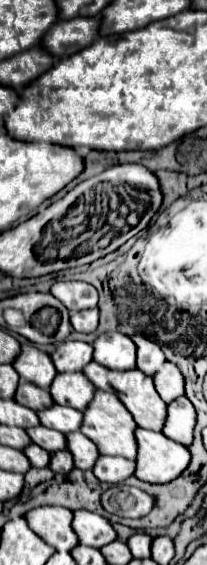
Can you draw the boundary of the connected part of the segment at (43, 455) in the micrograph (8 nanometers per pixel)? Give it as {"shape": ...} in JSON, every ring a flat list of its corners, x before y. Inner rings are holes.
{"shape":[[29,444,23,454,29,458,31,466,37,466,37,468,45,468,49,464,49,452,47,450,41,450,37,444]]}

